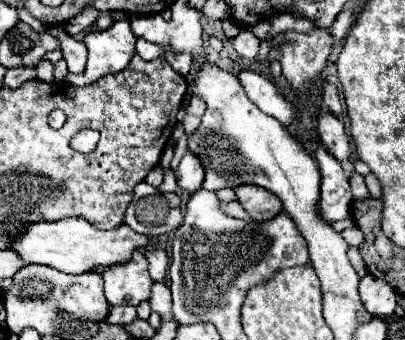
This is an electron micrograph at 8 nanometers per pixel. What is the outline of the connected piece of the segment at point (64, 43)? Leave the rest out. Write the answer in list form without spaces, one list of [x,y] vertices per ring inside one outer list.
[[[62,25],[48,27],[48,33],[58,39],[60,51],[62,51],[66,63],[68,63],[70,73],[84,73],[84,69],[86,69],[86,51],[84,51],[84,45],[80,41],[76,41],[74,37],[70,37],[64,31]]]

